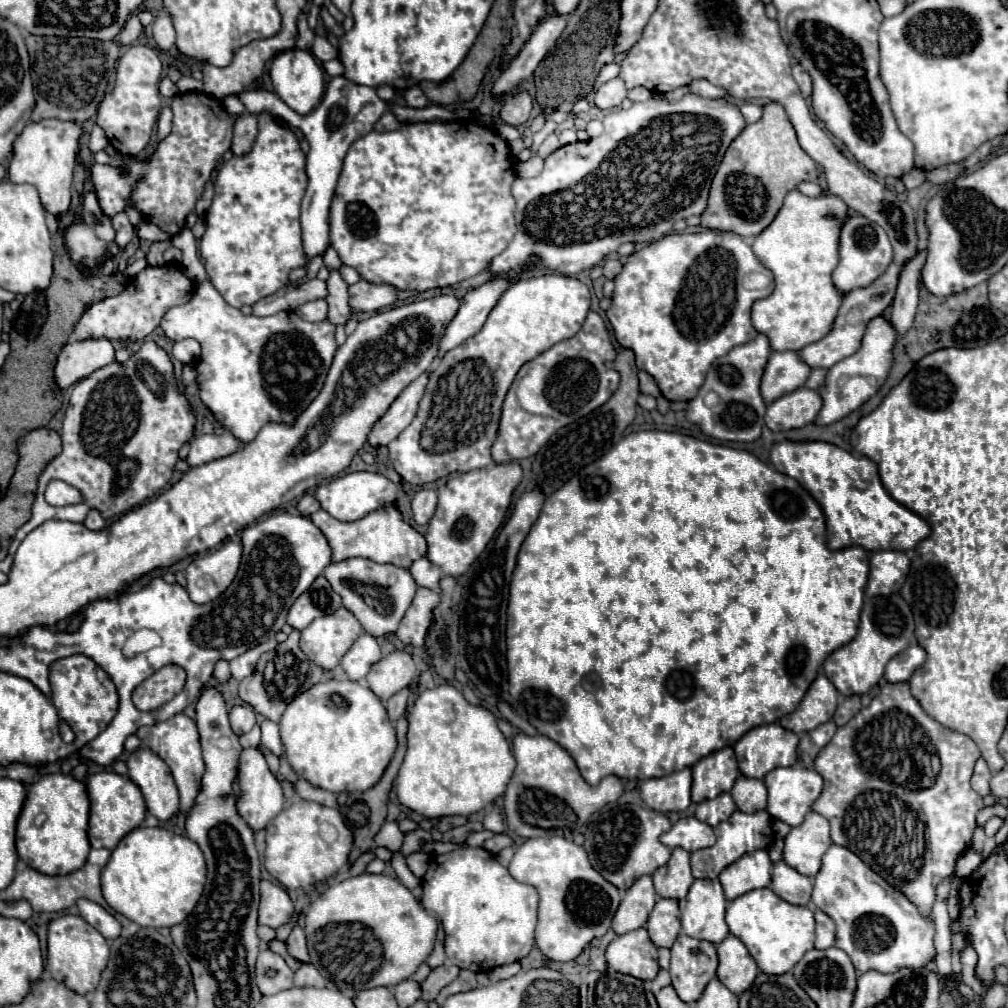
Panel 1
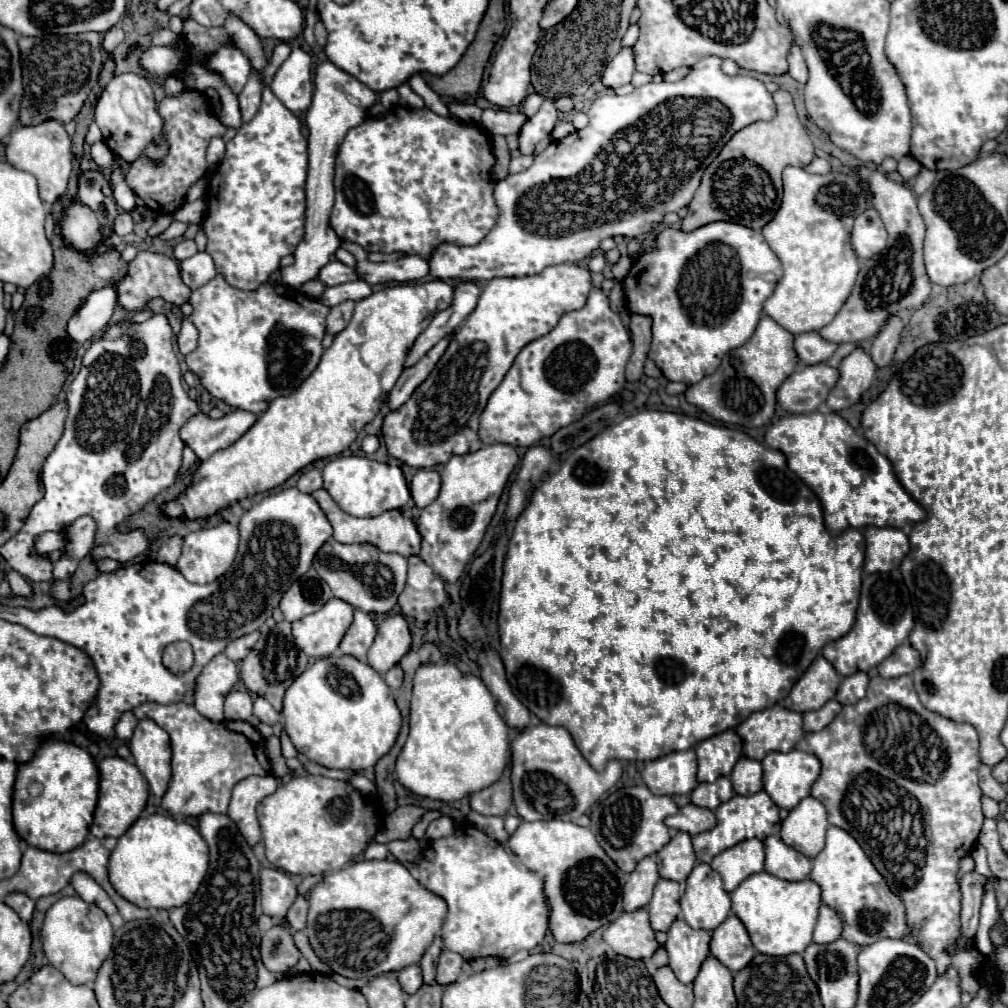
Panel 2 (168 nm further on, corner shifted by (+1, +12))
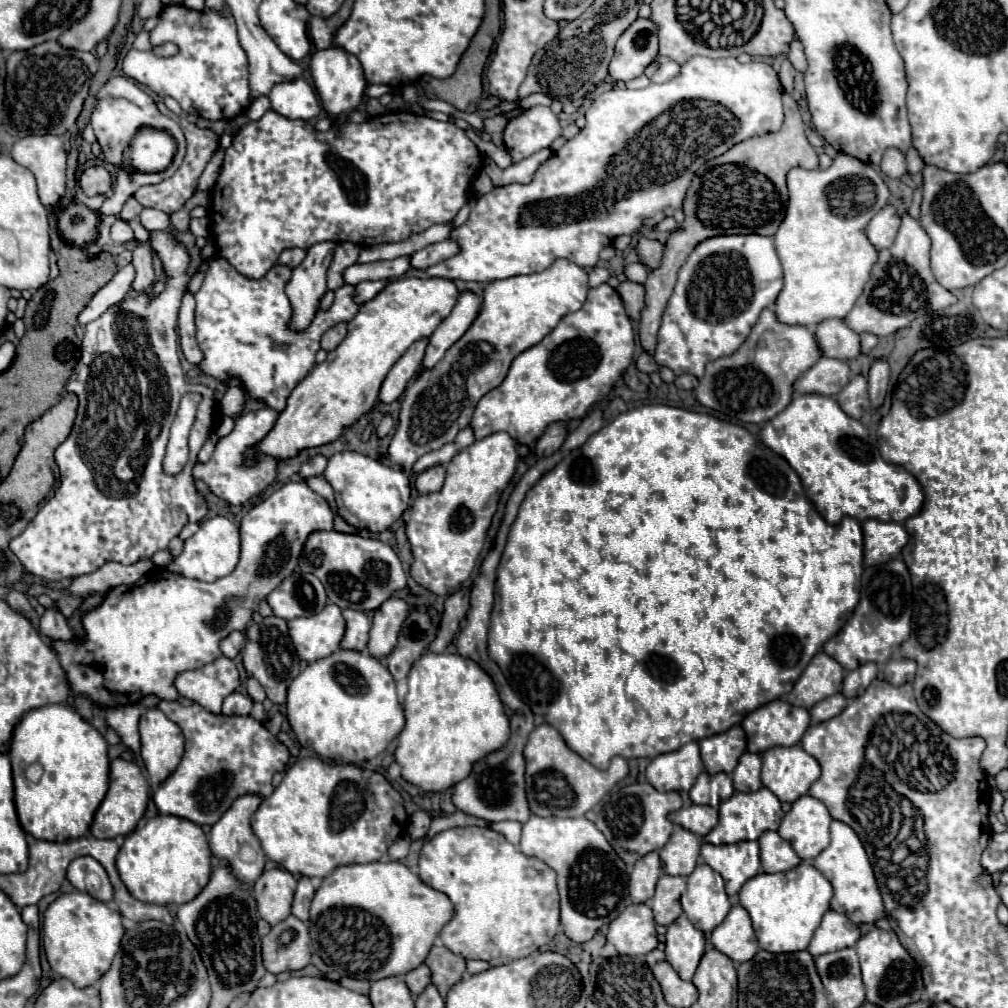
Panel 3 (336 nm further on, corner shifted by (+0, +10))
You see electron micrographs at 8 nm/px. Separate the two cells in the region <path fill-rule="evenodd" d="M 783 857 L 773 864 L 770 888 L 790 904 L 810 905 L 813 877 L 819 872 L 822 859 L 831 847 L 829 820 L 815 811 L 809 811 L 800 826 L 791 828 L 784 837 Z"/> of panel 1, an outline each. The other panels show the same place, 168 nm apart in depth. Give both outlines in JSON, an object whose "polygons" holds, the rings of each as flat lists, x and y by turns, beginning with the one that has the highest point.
{"polygons":[[[809,811,800,826,791,828,784,837,784,843,782,859,797,872,815,877,825,852,832,844,829,820]],[[783,859,773,864,770,888,790,904,810,905,813,878,797,872]]]}

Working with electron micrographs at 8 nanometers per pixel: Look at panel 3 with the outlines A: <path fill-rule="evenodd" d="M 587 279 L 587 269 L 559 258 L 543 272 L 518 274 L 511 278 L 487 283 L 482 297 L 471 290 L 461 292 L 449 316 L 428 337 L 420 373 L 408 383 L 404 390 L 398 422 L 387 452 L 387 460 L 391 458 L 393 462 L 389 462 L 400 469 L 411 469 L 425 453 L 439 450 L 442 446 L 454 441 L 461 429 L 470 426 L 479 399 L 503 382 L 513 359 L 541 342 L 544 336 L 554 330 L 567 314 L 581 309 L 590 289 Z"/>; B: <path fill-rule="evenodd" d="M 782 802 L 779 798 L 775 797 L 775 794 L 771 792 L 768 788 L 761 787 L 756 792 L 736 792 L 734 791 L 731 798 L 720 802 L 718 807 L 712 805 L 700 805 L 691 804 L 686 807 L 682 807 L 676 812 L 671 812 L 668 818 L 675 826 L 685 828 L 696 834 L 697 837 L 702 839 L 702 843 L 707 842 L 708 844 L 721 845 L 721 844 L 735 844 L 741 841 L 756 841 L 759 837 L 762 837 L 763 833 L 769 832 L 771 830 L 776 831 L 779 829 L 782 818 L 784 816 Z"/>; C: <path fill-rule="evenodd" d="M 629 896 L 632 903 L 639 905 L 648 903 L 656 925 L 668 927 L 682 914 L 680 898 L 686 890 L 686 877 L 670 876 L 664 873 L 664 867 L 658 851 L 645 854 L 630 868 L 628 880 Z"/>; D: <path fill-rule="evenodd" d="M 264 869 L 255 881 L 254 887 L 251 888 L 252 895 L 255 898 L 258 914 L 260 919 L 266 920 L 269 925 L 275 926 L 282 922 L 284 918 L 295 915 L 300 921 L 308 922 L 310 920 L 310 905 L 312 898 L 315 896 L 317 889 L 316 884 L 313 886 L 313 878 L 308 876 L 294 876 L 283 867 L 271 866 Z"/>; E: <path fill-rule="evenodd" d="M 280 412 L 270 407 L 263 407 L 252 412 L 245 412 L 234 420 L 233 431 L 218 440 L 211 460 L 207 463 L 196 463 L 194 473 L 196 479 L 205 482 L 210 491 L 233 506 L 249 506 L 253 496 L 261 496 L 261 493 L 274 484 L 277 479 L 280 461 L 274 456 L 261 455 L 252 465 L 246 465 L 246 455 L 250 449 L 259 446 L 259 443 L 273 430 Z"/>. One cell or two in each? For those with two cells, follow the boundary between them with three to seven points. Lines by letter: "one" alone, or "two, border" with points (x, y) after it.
A: two, border (482, 297), (478, 314), (467, 329), (431, 367), (421, 368)
B: two, border (718, 807), (717, 822), (701, 838)
C: two, border (664, 873), (656, 881), (653, 895), (648, 902)
D: two, border (297, 877), (291, 903), (292, 914)
E: one

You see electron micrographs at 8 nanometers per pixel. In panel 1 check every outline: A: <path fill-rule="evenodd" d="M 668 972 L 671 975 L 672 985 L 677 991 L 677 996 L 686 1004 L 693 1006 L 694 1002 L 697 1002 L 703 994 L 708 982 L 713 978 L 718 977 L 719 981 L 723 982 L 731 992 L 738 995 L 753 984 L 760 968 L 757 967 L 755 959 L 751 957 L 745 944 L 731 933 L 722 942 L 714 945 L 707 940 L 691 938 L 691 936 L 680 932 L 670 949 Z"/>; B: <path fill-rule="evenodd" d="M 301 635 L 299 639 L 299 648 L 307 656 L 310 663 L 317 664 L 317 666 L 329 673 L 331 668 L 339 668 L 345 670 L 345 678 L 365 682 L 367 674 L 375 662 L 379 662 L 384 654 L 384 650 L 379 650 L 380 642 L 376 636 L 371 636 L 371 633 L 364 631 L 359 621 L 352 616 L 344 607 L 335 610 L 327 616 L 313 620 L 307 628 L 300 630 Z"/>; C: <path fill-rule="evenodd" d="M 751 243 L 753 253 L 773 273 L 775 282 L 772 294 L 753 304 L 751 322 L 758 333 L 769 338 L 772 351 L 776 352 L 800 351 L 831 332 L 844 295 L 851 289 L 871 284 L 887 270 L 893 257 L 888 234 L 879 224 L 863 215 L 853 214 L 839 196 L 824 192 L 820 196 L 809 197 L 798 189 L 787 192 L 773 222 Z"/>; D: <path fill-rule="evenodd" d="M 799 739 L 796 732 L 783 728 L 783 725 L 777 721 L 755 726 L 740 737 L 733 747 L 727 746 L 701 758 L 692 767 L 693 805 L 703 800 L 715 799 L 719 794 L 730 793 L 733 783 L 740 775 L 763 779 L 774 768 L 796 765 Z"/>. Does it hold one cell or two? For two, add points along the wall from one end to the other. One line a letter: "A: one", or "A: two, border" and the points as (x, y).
A: two, border (716, 945), (717, 961), (716, 976)
B: two, border (364, 631), (352, 642), (340, 658), (339, 667)
C: two, border (852, 213), (842, 225), (839, 235), (838, 264), (831, 275), (832, 283), (844, 294)
D: two, border (733, 747), (736, 761), (740, 774)

